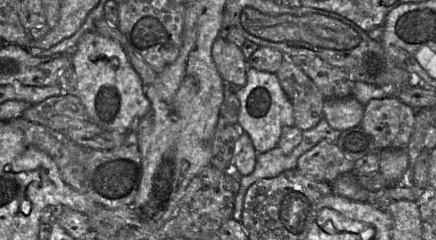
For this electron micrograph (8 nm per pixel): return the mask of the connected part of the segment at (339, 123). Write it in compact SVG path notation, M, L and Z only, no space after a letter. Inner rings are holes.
M354 97L325 99L323 118L340 132L360 126L364 106Z

